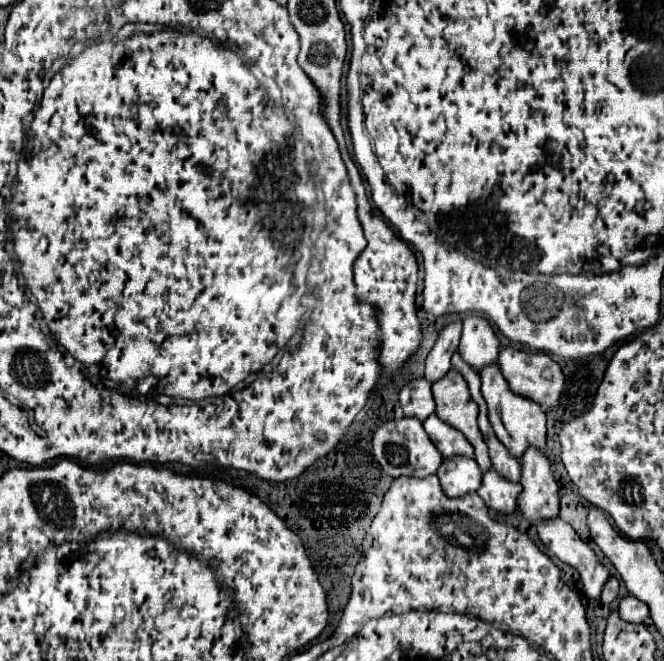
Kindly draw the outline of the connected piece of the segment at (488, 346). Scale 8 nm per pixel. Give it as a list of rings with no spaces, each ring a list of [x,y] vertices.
[[[472,315],[464,319],[458,351],[462,353],[466,363],[470,363],[474,369],[480,371],[484,365],[490,365],[498,359],[500,341],[492,325],[484,317]]]

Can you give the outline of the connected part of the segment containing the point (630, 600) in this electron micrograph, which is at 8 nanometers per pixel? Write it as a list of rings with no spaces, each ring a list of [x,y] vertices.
[[[628,593],[620,599],[620,617],[630,623],[644,623],[648,617],[648,605]]]

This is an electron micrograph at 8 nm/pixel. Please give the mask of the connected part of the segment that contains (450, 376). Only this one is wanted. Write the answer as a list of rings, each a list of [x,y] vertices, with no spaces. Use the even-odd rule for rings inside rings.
[[[450,369],[442,379],[432,383],[432,393],[436,399],[436,415],[466,435],[476,449],[476,463],[482,471],[488,471],[492,463],[488,457],[488,447],[476,425],[478,405],[470,397],[466,379],[456,369]]]

